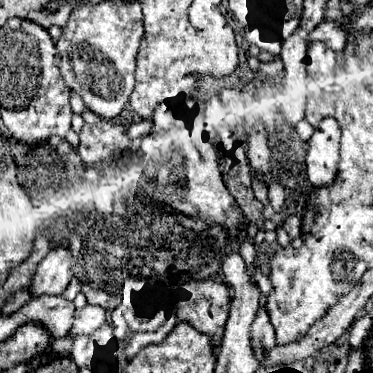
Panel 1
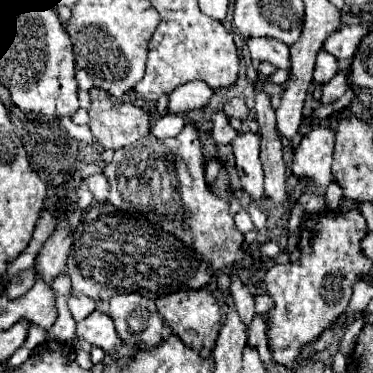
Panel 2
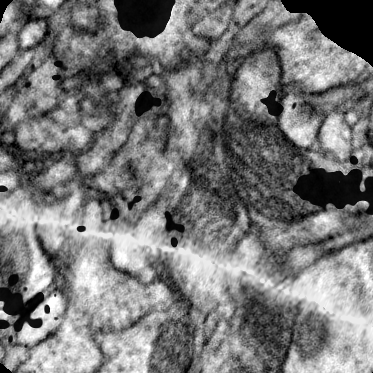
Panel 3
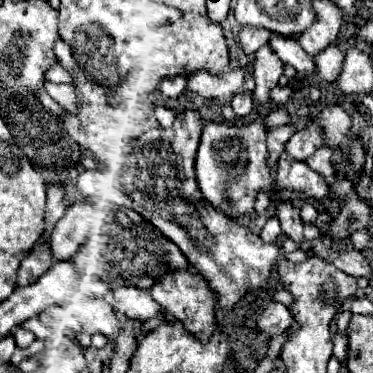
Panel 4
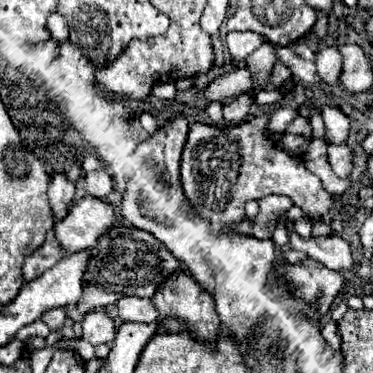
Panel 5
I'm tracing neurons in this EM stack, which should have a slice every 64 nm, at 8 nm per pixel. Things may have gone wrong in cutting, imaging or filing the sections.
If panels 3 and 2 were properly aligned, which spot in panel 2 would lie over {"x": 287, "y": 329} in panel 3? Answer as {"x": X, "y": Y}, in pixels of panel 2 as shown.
{"x": 23, "y": 137}

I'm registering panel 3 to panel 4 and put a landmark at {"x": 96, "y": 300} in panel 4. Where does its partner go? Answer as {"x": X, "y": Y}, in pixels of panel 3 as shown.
{"x": 325, "y": 150}

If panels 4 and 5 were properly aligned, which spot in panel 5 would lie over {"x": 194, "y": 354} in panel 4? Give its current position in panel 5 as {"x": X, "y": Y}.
{"x": 199, "y": 371}

